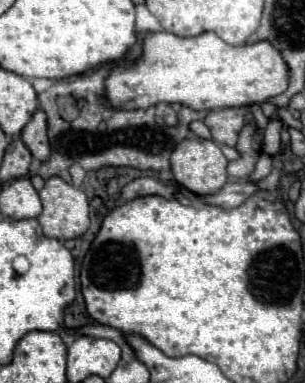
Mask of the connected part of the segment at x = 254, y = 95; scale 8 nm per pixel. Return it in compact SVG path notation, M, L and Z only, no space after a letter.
M149 33L143 39L143 57L133 67L117 67L105 81L105 97L115 109L147 109L157 103L183 103L197 111L265 103L289 87L289 65L269 41L229 45L217 33L195 37Z

